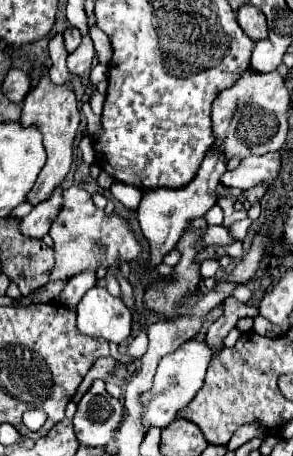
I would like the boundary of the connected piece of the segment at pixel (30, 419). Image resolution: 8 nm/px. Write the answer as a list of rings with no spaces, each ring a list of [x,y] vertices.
[[[27,410],[27,412],[23,414],[23,424],[25,424],[31,432],[39,430],[39,428],[43,426],[43,422],[45,422],[43,410]]]

